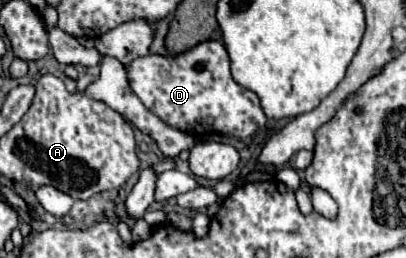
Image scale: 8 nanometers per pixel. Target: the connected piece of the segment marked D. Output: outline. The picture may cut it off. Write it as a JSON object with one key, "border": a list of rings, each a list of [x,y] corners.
{"border":[[[219,41],[199,43],[179,57],[169,53],[139,57],[129,65],[127,75],[131,89],[151,113],[197,139],[209,133],[225,133],[245,139],[267,121],[259,97],[233,81],[229,55]]]}

